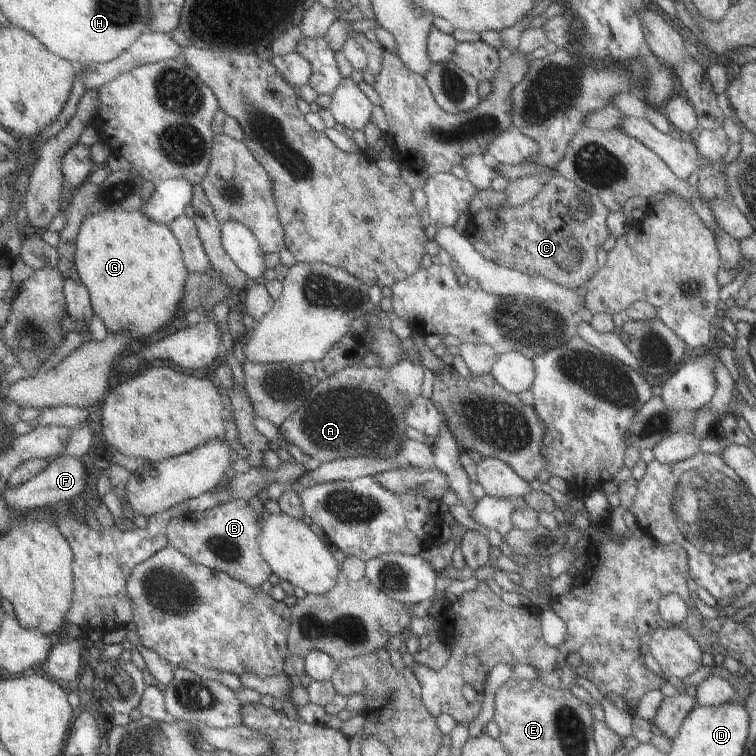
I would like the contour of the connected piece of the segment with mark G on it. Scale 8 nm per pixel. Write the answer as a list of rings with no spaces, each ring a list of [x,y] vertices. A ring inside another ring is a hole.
[[[105,209],[85,220],[77,240],[76,258],[82,282],[91,290],[94,310],[111,333],[129,331],[136,340],[145,339],[166,328],[176,318],[186,296],[190,272],[181,242],[171,225],[152,220],[141,209]]]

